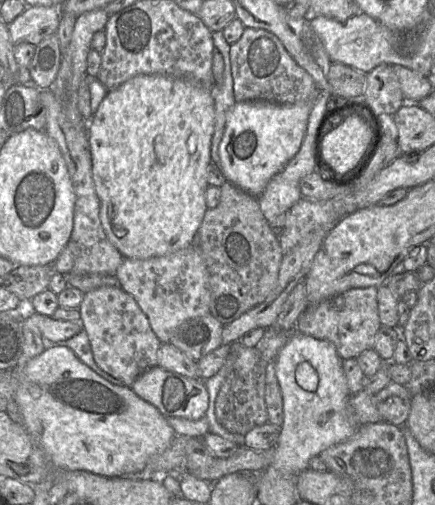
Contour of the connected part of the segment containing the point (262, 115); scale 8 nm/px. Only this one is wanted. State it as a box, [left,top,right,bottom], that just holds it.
[219,101,314,198]

